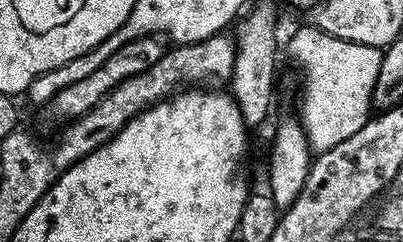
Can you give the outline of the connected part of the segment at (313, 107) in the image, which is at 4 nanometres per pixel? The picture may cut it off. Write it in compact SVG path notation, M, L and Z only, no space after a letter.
M313 27L298 29L290 41L290 53L296 64L302 68L302 117L300 124L306 131L306 140L314 151L331 149L336 143L348 139L348 135L356 135L360 127L372 116L374 88L380 71L383 50L373 49L360 43L352 43L344 39L336 39L324 31Z

